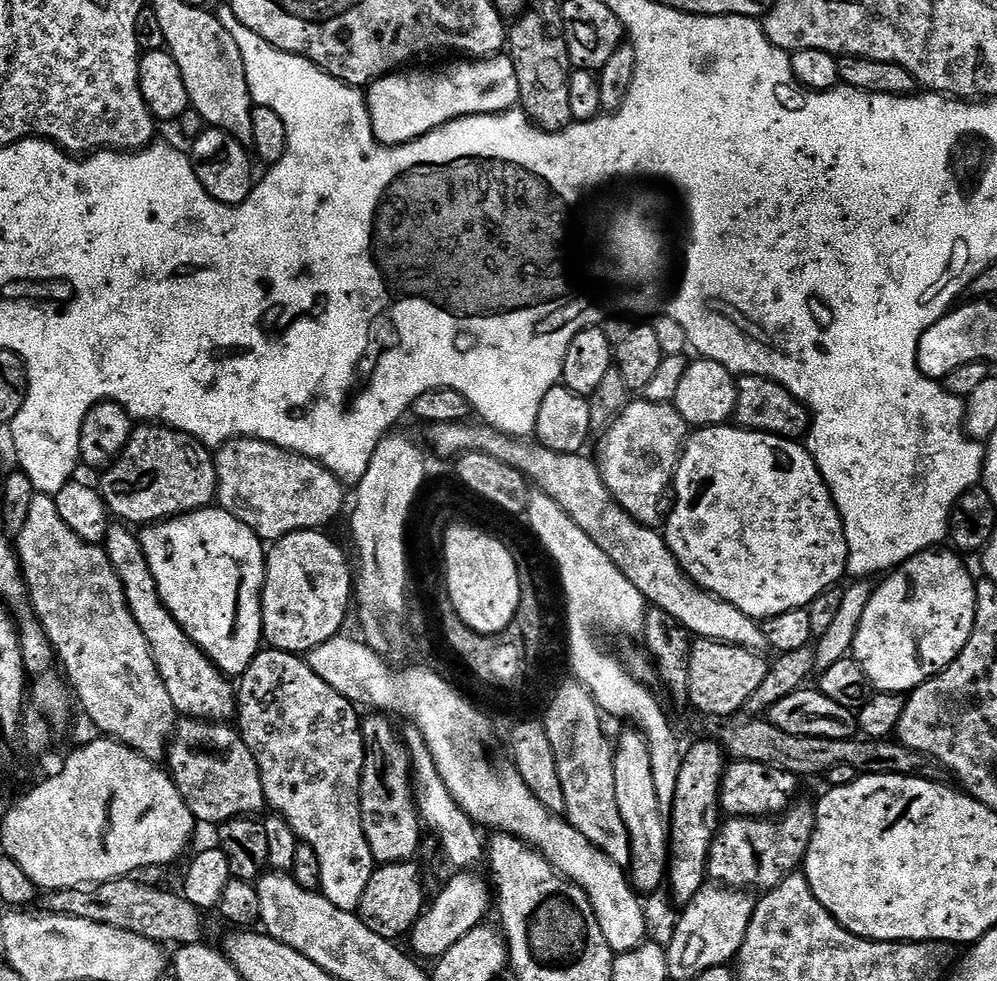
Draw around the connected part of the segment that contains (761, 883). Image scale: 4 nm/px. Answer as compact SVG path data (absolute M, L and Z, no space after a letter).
M801 802L793 803L792 807L787 812L775 817L775 818L728 818L721 823L720 831L717 832L716 837L712 840L712 849L708 855L708 875L709 881L715 882L717 885L725 888L735 888L737 890L753 890L757 888L757 893L763 894L768 889L778 886L788 876L793 875L803 865L804 856L808 852L808 847L812 841L812 831L816 825L816 810L811 803L800 804Z

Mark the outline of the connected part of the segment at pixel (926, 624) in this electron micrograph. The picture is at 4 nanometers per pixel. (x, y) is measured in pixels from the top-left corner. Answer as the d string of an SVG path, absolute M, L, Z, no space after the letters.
M929 550L919 552L875 585L870 606L862 614L858 634L852 643L851 655L866 670L868 680L876 692L911 693L913 688L926 683L944 668L949 668L966 646L976 628L976 593L978 580L968 573L961 557L955 551Z

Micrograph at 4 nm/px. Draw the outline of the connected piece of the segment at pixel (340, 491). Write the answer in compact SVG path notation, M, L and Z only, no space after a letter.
M237 438L227 440L215 449L216 461L216 500L219 507L225 508L234 518L238 518L264 542L275 542L291 532L320 530L331 520L340 516L344 508L345 485L330 470L326 470L317 460L306 458L297 452L287 452L261 440Z

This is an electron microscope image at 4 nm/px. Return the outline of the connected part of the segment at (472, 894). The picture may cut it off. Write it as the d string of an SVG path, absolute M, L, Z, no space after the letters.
M452 874L452 875L456 875L456 876L450 877L449 880L445 882L444 889L442 889L441 892L438 893L437 896L433 898L433 900L431 897L430 903L427 905L427 907L425 907L423 914L420 916L419 920L416 921L416 924L415 926L413 926L410 933L410 941L412 940L412 948L414 951L417 952L417 954L415 953L415 955L417 957L425 956L425 958L428 959L429 962L435 961L437 958L444 956L446 954L446 950L450 950L450 946L454 946L454 942L458 942L458 938L466 938L466 934L470 934L470 930L474 930L475 928L481 927L481 925L485 923L484 915L486 915L488 912L488 900L490 904L489 881L485 879L485 877L483 880L483 878L480 876L476 876L473 878L473 880L471 880L471 878L468 877L471 875L468 874Z

